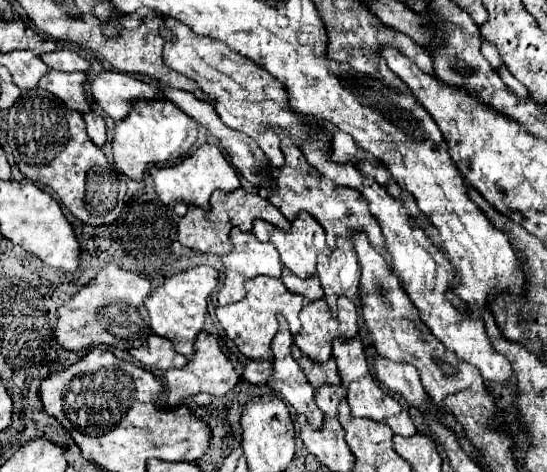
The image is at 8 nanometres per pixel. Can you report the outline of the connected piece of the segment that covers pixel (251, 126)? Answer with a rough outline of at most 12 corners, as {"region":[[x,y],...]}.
{"region":[[163,17],[165,63],[215,101],[227,127],[285,159],[261,103],[287,91],[223,43]]}

